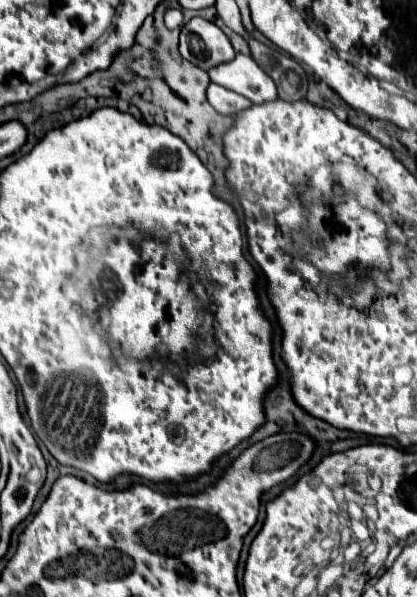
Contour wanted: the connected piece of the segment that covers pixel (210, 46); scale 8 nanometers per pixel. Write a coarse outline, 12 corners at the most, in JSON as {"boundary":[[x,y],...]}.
{"boundary":[[215,23],[183,25],[179,53],[205,71],[235,59]]}

